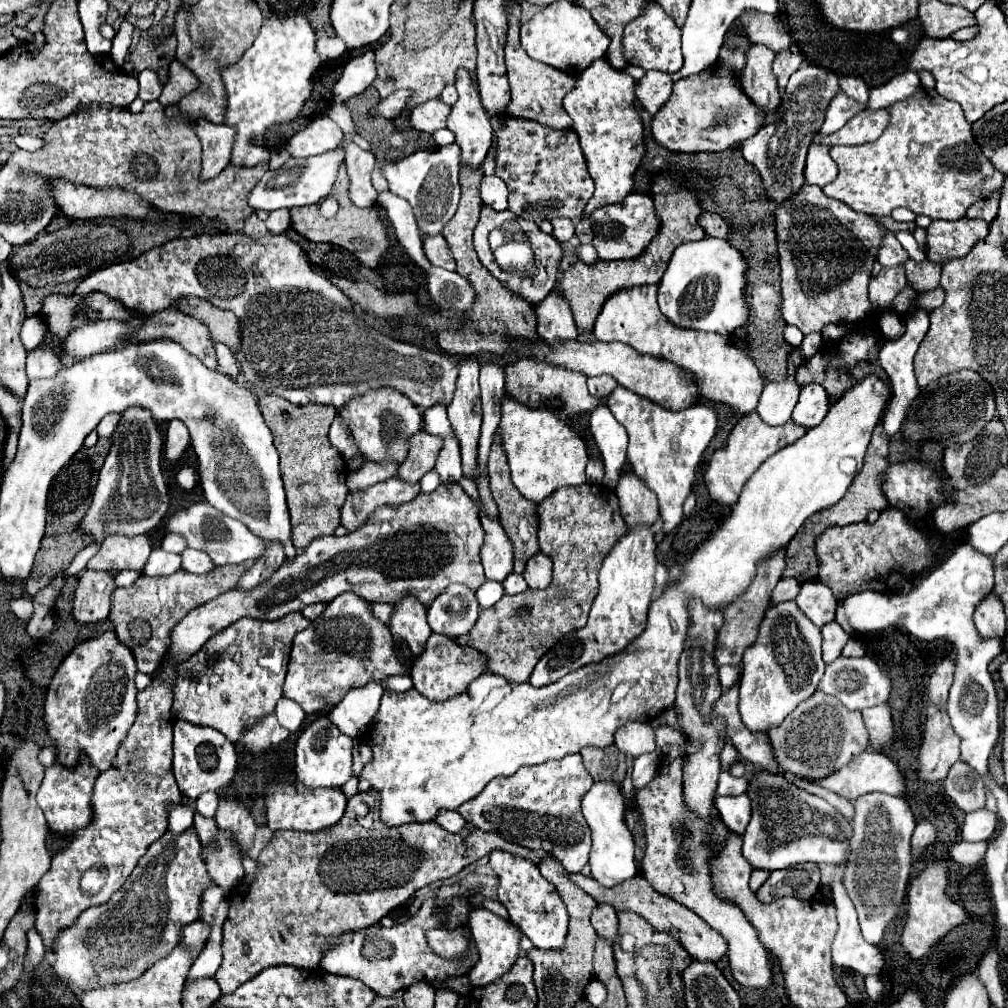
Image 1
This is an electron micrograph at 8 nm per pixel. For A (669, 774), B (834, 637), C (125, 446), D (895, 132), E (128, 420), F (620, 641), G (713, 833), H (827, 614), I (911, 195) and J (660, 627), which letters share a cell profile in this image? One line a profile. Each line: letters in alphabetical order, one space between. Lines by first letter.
A G
B
C E
D I
F
H
J

